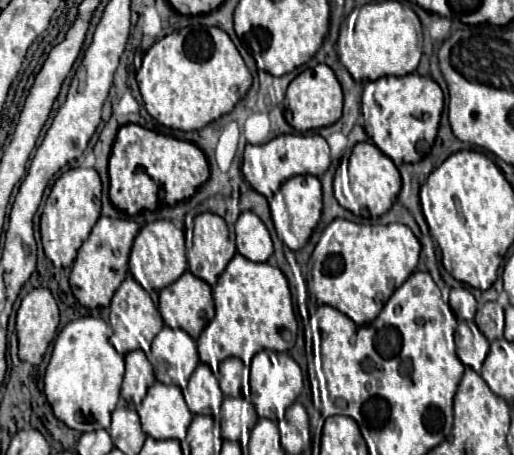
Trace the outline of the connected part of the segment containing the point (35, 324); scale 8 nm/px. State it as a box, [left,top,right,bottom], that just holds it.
[17,289,59,365]

